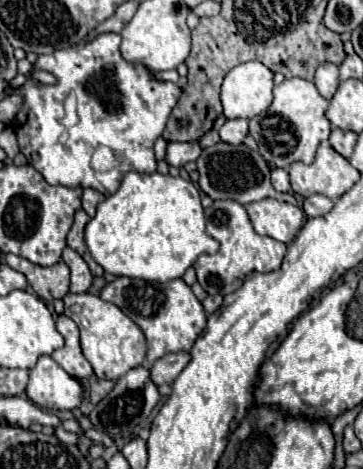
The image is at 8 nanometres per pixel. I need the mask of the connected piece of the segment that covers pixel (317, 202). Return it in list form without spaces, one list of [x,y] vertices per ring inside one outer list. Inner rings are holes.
[[[310,195],[304,199],[304,211],[308,217],[320,217],[326,215],[332,209],[332,201],[324,195]]]

